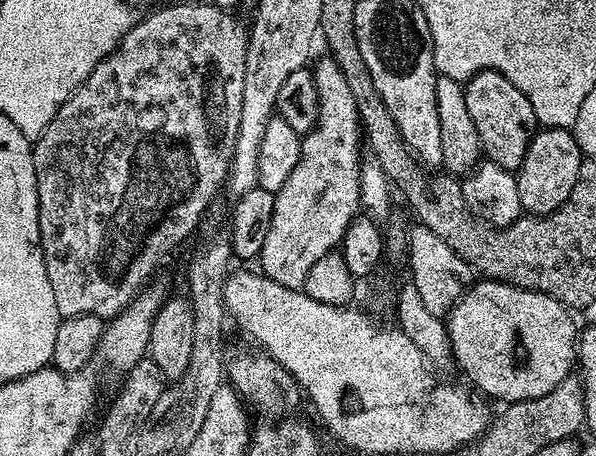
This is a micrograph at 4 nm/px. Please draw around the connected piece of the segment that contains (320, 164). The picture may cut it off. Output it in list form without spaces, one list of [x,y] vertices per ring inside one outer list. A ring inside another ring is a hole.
[[[325,59],[312,69],[318,91],[317,121],[301,137],[302,156],[275,195],[274,213],[260,253],[261,275],[295,290],[305,285],[312,265],[327,255],[333,244],[343,243],[343,236],[360,208],[362,164],[358,147],[364,144],[364,129],[348,78],[344,78],[336,61]]]

